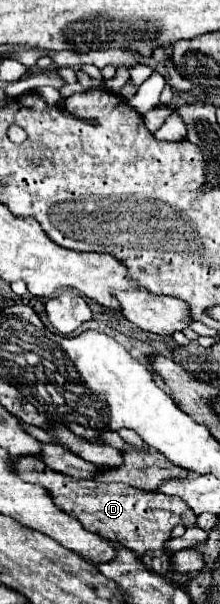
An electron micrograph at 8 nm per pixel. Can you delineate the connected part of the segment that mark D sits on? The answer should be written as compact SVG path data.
M20 458L16 464L16 474L26 482L36 482L44 486L50 496L54 498L54 504L64 510L66 514L80 520L80 524L106 540L120 542L126 550L132 550L146 566L148 570L154 570L168 580L174 580L176 584L184 584L188 580L188 574L174 572L170 566L172 552L166 550L166 542L172 538L172 530L176 526L190 528L196 524L196 514L174 496L164 494L142 494L140 490L134 490L130 486L122 484L106 484L106 482L94 482L94 480L76 480L70 476L64 476L60 472L50 470L40 458Z

